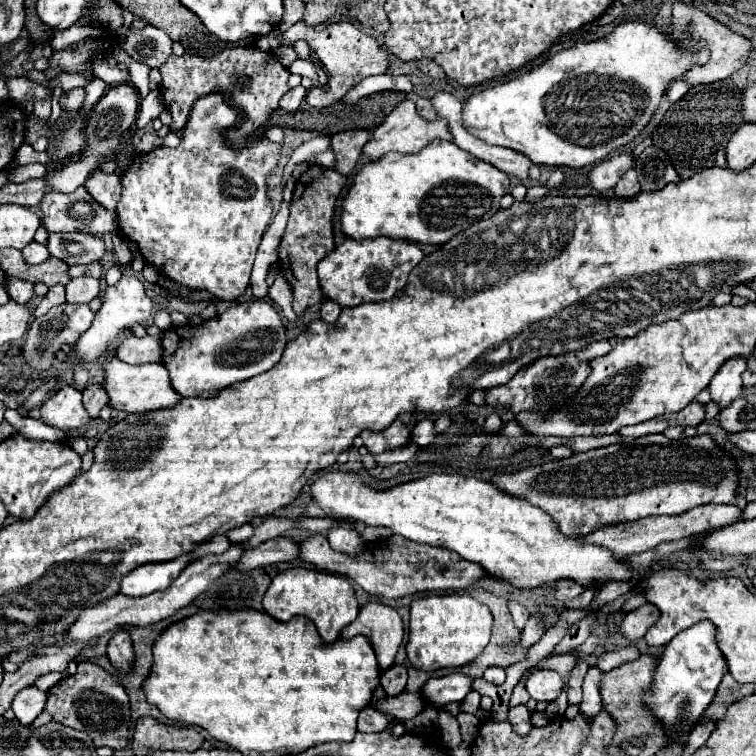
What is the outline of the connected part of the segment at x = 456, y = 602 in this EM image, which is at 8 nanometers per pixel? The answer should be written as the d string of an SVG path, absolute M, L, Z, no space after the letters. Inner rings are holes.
M466 593L426 595L414 599L410 605L410 635L406 653L410 663L422 671L436 671L442 667L462 667L474 661L488 645L492 633L490 609Z

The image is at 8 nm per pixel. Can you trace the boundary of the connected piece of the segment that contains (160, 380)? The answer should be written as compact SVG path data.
M110 357L104 365L102 387L108 393L108 405L124 413L146 413L154 409L166 409L166 407L174 407L178 401L178 393L174 393L170 385L168 369L162 363L128 365L118 357Z

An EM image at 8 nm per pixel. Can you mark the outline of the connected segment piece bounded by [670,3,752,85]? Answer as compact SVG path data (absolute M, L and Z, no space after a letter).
M676 3L674 5L674 17L672 17L672 23L670 23L670 33L672 33L672 37L676 41L682 41L682 45L690 45L690 41L696 41L696 39L704 39L710 45L710 61L706 65L694 67L694 69L690 69L690 73L686 73L684 79L690 85L714 83L714 81L722 81L722 79L730 77L734 71L744 67L744 63L746 63L746 59L750 55L750 49L752 49L750 39L734 33L726 25L722 25L720 21L712 19L710 15L706 15L704 11L694 9L690 5L684 5L684 3Z

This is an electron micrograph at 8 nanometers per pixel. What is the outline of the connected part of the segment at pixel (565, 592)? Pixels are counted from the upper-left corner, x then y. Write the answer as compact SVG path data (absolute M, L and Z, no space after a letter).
M558 581L558 583L556 583L556 599L560 599L560 601L574 599L574 597L578 597L582 591L584 591L584 587L578 585L576 581Z

